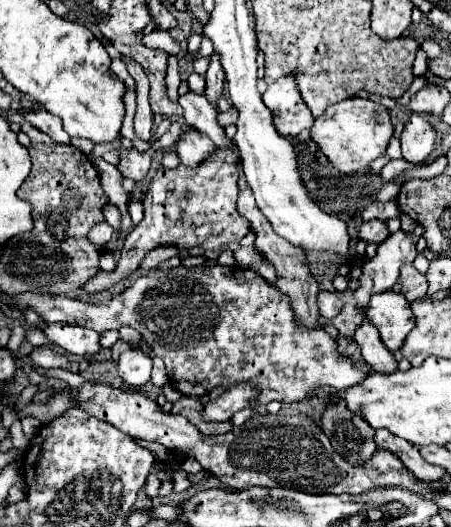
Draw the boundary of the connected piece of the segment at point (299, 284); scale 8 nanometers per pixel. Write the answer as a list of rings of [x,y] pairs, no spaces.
[[[249,187],[239,191],[237,211],[241,211],[241,215],[251,223],[251,229],[253,229],[253,233],[257,235],[255,245],[265,253],[267,261],[269,261],[271,265],[275,265],[277,275],[279,275],[277,289],[279,289],[281,293],[287,293],[287,295],[291,297],[291,307],[295,309],[297,319],[299,319],[305,327],[319,327],[319,323],[317,323],[317,319],[319,319],[319,309],[317,309],[317,293],[319,293],[319,289],[317,289],[315,277],[309,273],[305,249],[293,247],[293,243],[289,243],[287,239],[281,239],[281,237],[273,231],[273,227],[269,227],[269,221],[265,219],[265,215],[261,215],[261,211],[257,211],[257,205],[255,205],[255,199],[253,199],[253,191],[249,191]]]

